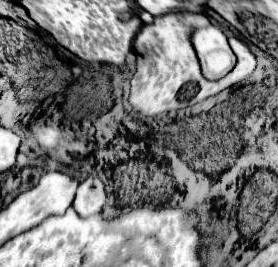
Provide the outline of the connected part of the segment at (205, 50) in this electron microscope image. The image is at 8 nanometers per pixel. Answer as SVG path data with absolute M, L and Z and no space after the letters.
M209 25L205 29L195 29L193 47L201 61L205 79L217 81L235 67L235 53L231 51L225 33L215 25Z

